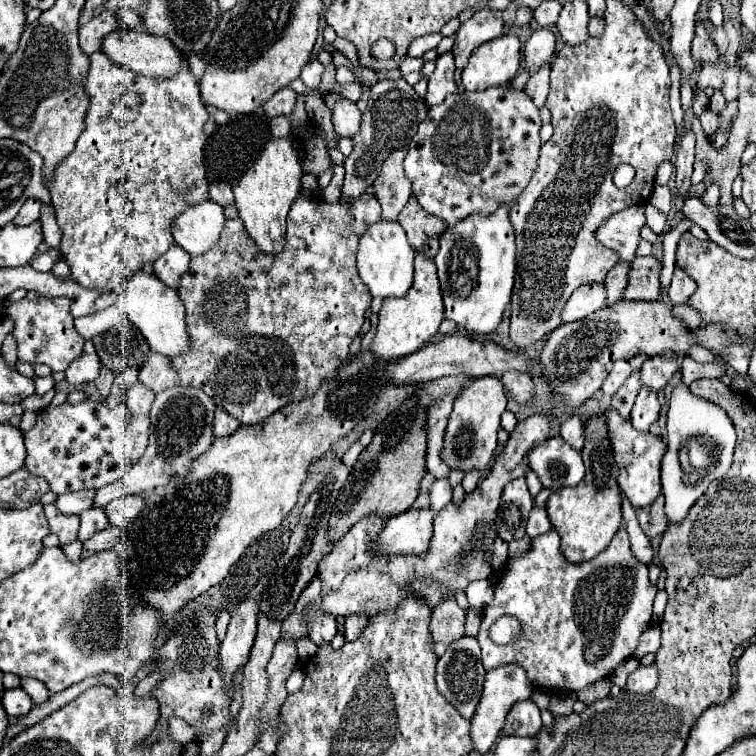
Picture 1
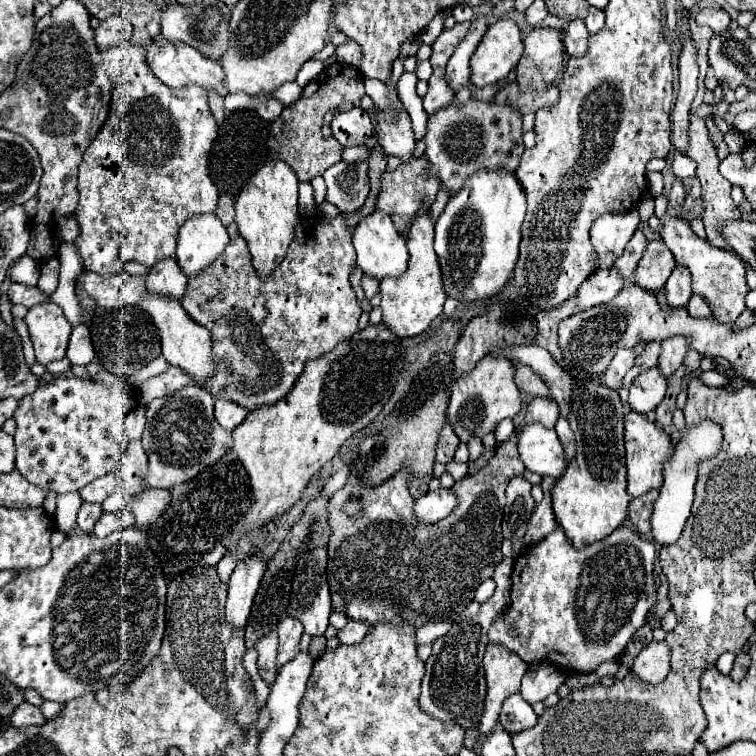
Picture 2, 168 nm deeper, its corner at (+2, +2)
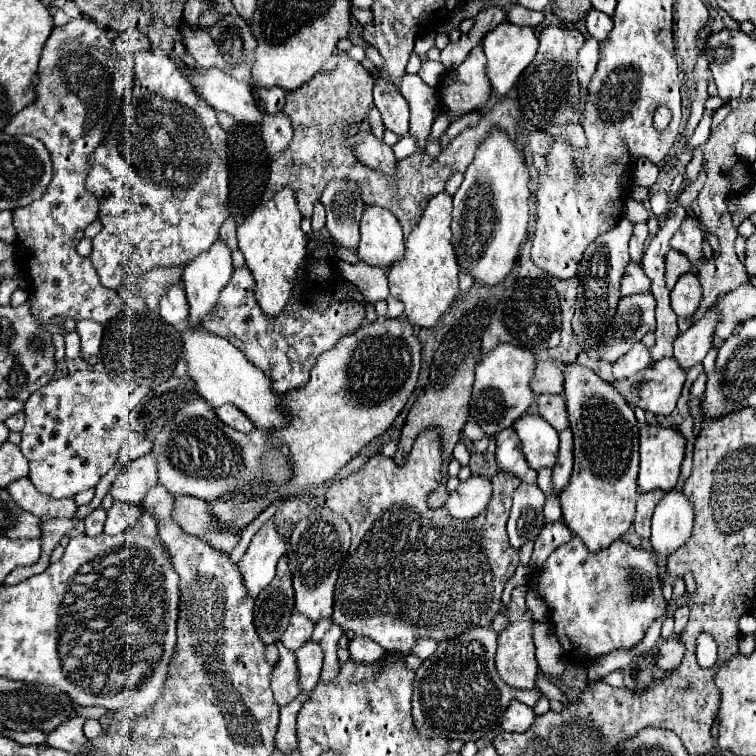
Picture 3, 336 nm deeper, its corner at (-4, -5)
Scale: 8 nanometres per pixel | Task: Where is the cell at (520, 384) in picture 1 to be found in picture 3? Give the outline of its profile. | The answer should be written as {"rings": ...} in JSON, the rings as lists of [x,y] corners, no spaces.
{"rings":[[[538,360],[534,378],[530,382],[530,390],[540,396],[540,394],[562,394],[562,370],[560,362],[556,360]]]}

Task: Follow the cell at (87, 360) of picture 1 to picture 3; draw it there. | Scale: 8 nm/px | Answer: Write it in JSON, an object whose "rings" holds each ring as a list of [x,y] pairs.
{"rings":[[[80,320],[76,326],[76,332],[80,336],[80,350],[82,358],[92,358],[98,356],[100,352],[100,342],[102,342],[102,326],[94,320]]]}

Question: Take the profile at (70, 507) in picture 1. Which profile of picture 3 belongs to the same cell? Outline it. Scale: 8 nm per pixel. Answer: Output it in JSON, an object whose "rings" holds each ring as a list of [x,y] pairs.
{"rings":[[[152,456],[138,458],[128,464],[128,468],[118,476],[118,480],[110,486],[108,494],[114,500],[142,504],[144,494],[158,482],[156,462]]]}

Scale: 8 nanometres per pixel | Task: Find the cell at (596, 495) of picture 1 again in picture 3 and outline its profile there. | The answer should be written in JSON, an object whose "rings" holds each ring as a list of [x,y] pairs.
{"rings":[[[564,364],[564,400],[574,432],[574,472],[560,494],[562,520],[590,552],[608,548],[634,520],[638,492],[638,422],[634,410],[596,372]]]}

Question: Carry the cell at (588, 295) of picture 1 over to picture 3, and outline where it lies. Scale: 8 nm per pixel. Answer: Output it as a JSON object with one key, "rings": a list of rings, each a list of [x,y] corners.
{"rings":[[[630,262],[626,266],[626,272],[624,272],[624,278],[622,278],[622,284],[620,284],[620,296],[626,298],[626,296],[632,296],[632,294],[648,292],[648,290],[650,290],[650,280],[644,274],[642,266]]]}

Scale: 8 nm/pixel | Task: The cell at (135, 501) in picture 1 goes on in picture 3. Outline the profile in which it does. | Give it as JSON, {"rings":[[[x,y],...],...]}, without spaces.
{"rings":[[[178,496],[172,516],[184,532],[202,538],[206,544],[224,554],[230,554],[232,548],[240,542],[240,534],[228,532],[220,524],[216,524],[206,500],[194,496]]]}

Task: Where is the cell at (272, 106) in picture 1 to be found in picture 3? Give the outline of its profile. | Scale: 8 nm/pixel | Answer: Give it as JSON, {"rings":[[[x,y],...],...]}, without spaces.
{"rings":[[[282,112],[266,114],[262,122],[262,138],[270,156],[282,152],[292,140],[292,124],[288,122],[288,116]]]}

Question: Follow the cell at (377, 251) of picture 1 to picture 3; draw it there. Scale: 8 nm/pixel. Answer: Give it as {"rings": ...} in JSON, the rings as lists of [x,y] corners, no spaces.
{"rings":[[[366,206],[364,218],[360,222],[360,234],[362,234],[362,238],[360,238],[356,252],[364,264],[388,270],[392,264],[396,264],[398,260],[404,258],[406,246],[404,246],[402,226],[400,226],[400,220],[390,210],[380,208],[380,206]]]}

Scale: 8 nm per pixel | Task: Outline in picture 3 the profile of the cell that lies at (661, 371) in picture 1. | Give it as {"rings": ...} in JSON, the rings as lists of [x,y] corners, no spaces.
{"rings":[[[708,310],[702,320],[698,320],[690,330],[682,332],[676,338],[674,356],[682,370],[688,370],[704,360],[714,340],[716,322],[718,322],[718,316],[712,310]]]}

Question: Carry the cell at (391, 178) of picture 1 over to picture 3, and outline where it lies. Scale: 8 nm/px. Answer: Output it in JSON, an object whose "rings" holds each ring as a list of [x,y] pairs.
{"rings":[[[376,80],[374,104],[382,114],[386,130],[392,130],[398,138],[410,134],[410,108],[396,86],[388,84],[386,80]]]}

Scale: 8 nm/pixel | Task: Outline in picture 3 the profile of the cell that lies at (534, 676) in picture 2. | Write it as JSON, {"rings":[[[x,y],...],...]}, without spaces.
{"rings":[[[472,628],[456,638],[450,638],[450,644],[440,642],[438,654],[450,656],[430,656],[424,660],[424,666],[416,670],[414,696],[412,696],[412,716],[414,726],[424,736],[446,736],[450,740],[480,740],[494,728],[498,728],[504,710],[510,700],[520,700],[528,706],[534,706],[542,692],[532,690],[508,690],[500,680],[494,666],[498,634],[490,628]]]}

